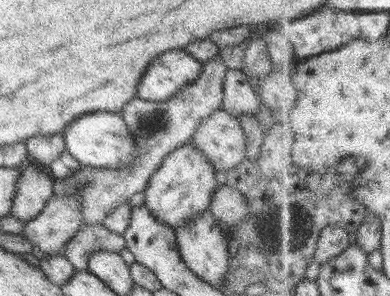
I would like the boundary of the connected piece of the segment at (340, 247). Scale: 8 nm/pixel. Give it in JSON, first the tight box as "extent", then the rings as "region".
{"extent":[313,225,350,268],"region":[[[330,225],[324,228],[313,259],[315,268],[340,256],[350,245],[350,231],[346,227]]]}

